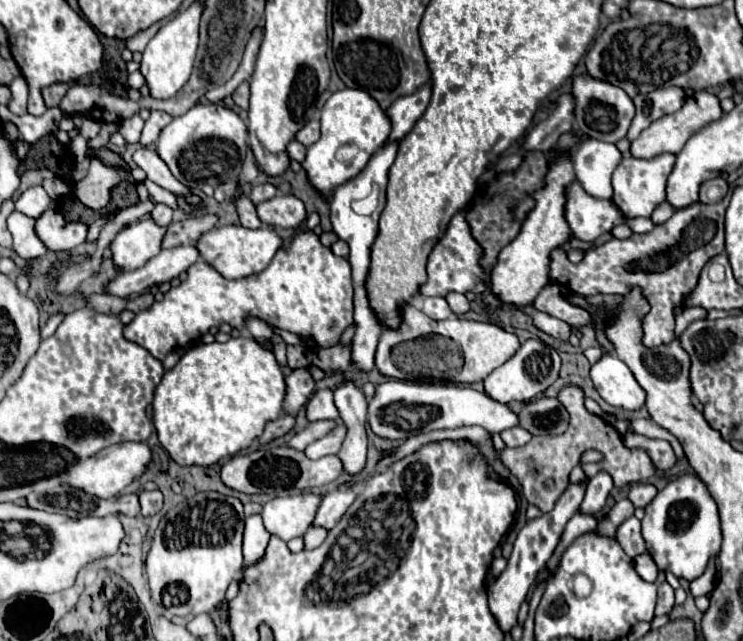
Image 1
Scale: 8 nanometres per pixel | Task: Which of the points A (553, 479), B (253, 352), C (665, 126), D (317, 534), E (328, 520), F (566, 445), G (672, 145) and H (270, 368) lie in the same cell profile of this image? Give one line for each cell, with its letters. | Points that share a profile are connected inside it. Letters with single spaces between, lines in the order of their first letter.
A F
B H
C G
D
E

